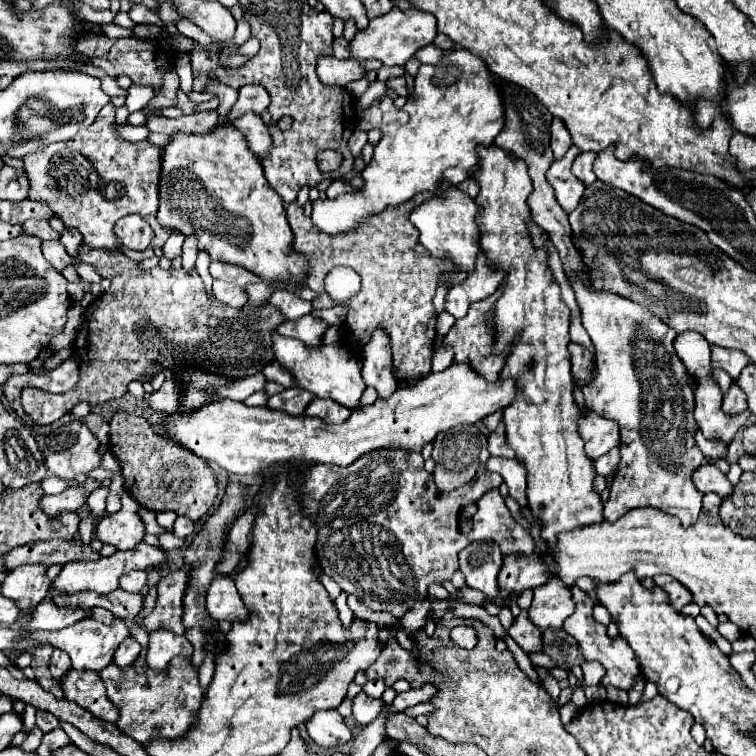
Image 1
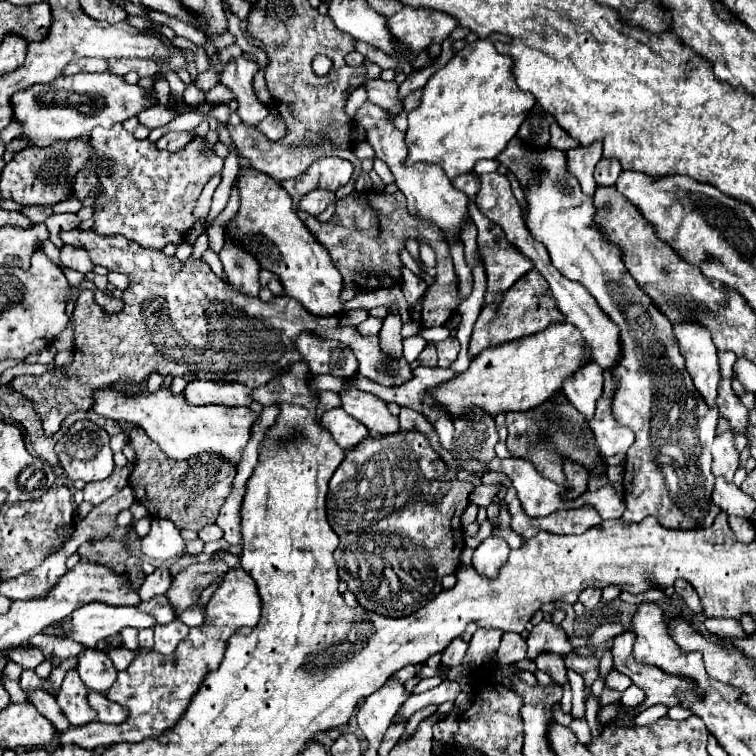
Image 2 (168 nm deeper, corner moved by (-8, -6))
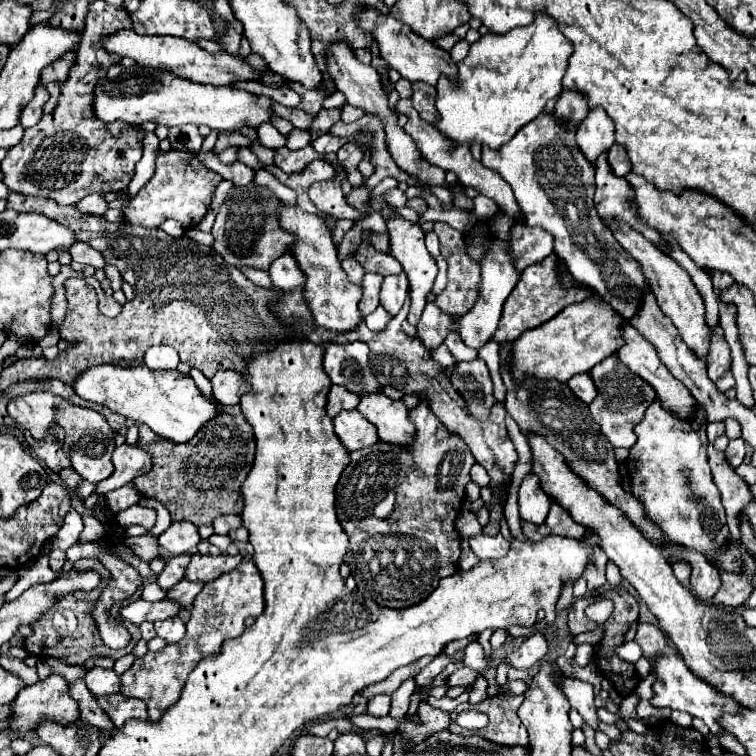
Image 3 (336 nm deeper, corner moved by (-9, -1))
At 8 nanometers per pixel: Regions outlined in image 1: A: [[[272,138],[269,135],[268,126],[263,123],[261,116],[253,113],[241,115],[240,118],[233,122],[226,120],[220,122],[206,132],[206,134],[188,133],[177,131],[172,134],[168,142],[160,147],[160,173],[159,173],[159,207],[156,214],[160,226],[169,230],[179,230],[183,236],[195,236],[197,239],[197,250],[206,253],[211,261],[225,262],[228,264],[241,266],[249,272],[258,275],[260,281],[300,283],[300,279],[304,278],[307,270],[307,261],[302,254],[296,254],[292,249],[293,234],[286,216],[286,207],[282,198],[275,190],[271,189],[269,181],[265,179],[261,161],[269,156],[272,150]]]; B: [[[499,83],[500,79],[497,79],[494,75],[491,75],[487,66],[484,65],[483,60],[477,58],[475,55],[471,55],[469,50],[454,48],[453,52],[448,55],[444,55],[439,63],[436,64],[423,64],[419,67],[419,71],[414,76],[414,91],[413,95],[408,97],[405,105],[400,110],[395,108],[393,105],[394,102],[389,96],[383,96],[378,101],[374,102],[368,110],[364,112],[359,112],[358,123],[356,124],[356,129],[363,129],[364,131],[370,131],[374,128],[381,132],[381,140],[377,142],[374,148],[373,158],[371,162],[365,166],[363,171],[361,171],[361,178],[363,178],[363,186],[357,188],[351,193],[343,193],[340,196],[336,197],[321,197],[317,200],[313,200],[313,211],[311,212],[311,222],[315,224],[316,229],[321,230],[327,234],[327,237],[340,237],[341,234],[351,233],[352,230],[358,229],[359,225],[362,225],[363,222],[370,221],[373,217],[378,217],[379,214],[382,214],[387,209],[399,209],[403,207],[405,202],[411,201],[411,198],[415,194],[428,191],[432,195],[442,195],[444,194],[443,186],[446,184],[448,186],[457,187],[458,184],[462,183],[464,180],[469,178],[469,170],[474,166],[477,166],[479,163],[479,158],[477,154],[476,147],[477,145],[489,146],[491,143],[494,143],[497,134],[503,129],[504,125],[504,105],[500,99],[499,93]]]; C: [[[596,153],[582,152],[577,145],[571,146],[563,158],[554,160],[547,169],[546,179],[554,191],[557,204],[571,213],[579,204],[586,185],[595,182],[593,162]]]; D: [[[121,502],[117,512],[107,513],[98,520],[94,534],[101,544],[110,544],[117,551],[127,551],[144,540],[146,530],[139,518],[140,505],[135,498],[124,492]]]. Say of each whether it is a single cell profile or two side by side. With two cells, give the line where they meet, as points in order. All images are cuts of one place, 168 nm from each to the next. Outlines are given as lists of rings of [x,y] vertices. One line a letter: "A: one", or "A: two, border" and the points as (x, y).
A: two, border (231, 123), (240, 131), (249, 149), (260, 161)
B: one
C: two, border (580, 151), (573, 160), (571, 171), (585, 185)
D: one

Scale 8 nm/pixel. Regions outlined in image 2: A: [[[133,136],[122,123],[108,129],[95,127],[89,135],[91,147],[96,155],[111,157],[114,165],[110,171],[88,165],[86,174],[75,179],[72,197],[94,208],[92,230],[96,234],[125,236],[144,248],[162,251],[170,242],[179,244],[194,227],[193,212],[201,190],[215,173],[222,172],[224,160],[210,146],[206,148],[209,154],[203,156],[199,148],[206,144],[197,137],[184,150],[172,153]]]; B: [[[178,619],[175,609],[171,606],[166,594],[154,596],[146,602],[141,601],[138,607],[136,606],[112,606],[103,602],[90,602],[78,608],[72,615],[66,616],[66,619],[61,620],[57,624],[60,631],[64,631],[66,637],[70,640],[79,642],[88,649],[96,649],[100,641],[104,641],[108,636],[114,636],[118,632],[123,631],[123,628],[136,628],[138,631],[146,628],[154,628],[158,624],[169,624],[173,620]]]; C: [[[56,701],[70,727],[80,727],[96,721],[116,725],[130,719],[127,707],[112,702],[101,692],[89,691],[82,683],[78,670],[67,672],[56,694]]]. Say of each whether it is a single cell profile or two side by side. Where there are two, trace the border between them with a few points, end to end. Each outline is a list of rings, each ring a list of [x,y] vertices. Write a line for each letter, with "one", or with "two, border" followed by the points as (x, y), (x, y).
A: one
B: two, border (138, 606), (142, 611), (152, 615), (156, 624)
C: two, border (90, 691), (87, 694), (87, 703), (96, 712), (98, 720)

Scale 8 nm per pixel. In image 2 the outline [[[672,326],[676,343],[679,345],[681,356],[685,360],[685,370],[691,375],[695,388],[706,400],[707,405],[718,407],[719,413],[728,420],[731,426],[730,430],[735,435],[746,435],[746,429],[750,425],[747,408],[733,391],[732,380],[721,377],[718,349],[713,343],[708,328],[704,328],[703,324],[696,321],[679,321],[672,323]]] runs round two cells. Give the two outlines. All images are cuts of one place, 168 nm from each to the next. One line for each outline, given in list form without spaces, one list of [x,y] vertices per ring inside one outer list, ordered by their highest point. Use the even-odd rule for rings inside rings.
[[[679,321],[672,323],[672,326],[676,343],[679,345],[681,356],[685,360],[685,370],[691,375],[693,385],[706,400],[707,405],[716,406],[717,386],[721,380],[721,373],[718,363],[718,349],[713,343],[710,331],[696,321]]]
[[[721,377],[717,386],[716,407],[719,413],[728,420],[730,430],[735,434],[746,435],[749,423],[748,411],[732,388],[732,380]]]

